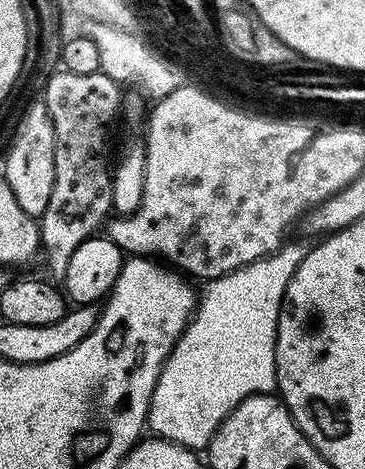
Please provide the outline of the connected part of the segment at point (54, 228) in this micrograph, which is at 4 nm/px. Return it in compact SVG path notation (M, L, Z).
M63 69L47 76L42 87L42 102L50 113L50 121L54 125L54 189L50 193L50 202L38 217L40 224L40 246L42 259L48 262L47 278L52 281L63 280L66 265L70 265L70 257L82 241L93 238L96 231L109 222L113 214L112 174L113 164L104 158L112 151L112 138L116 135L116 122L120 119L120 106L124 103L124 95L120 92L121 84L103 71L94 73L70 73Z

